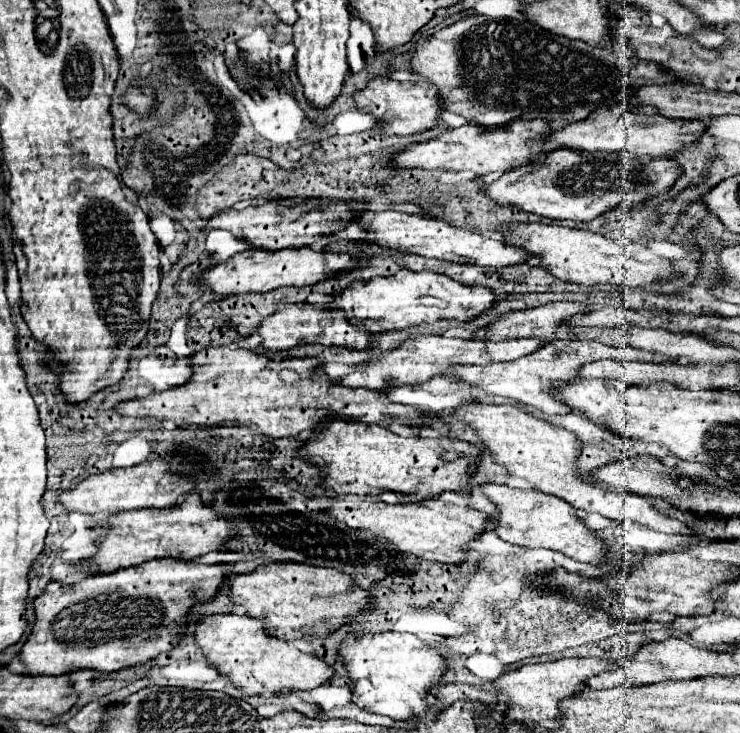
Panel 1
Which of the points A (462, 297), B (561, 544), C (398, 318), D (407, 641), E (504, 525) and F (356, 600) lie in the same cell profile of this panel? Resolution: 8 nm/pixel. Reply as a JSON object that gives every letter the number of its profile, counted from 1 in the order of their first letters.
{"A":1,"B":2,"C":1,"D":3,"E":2,"F":4}

